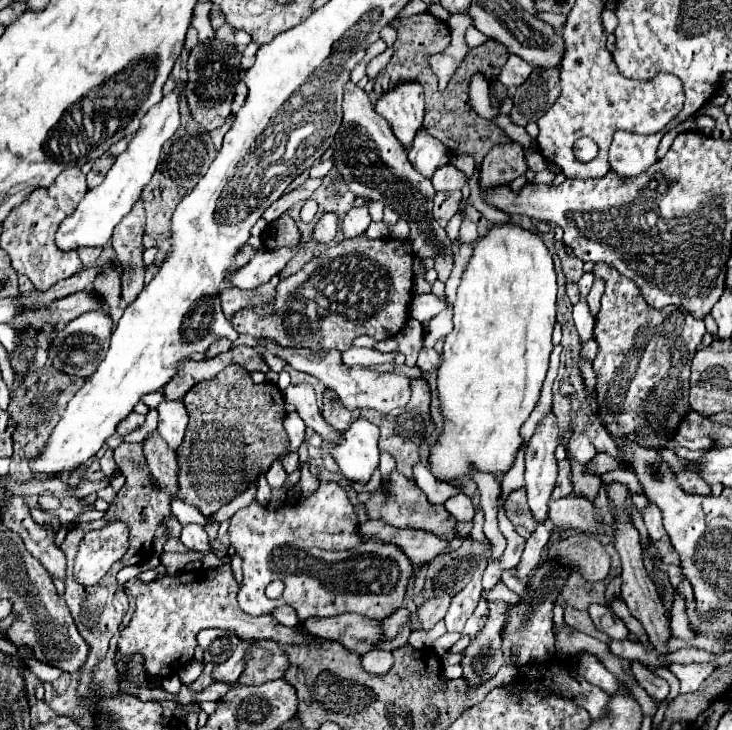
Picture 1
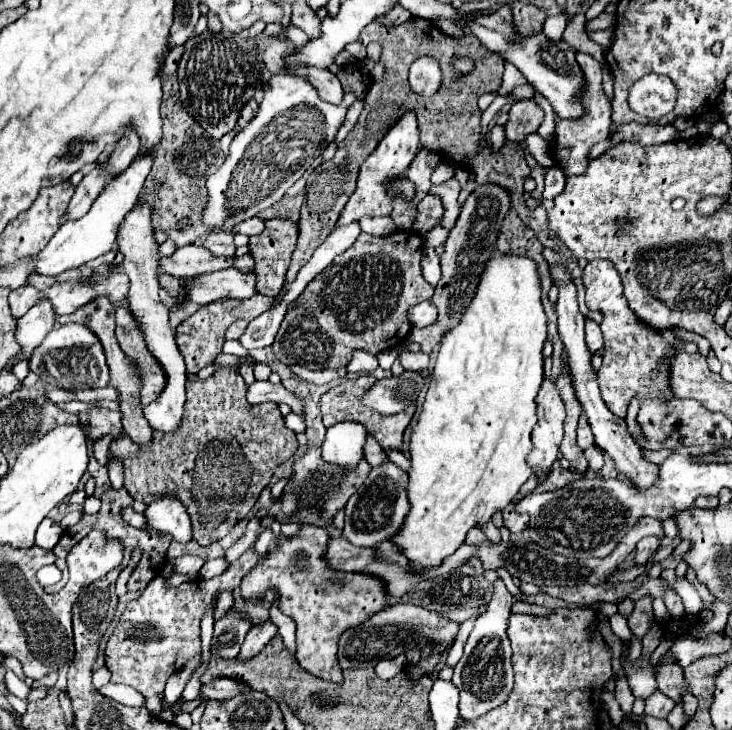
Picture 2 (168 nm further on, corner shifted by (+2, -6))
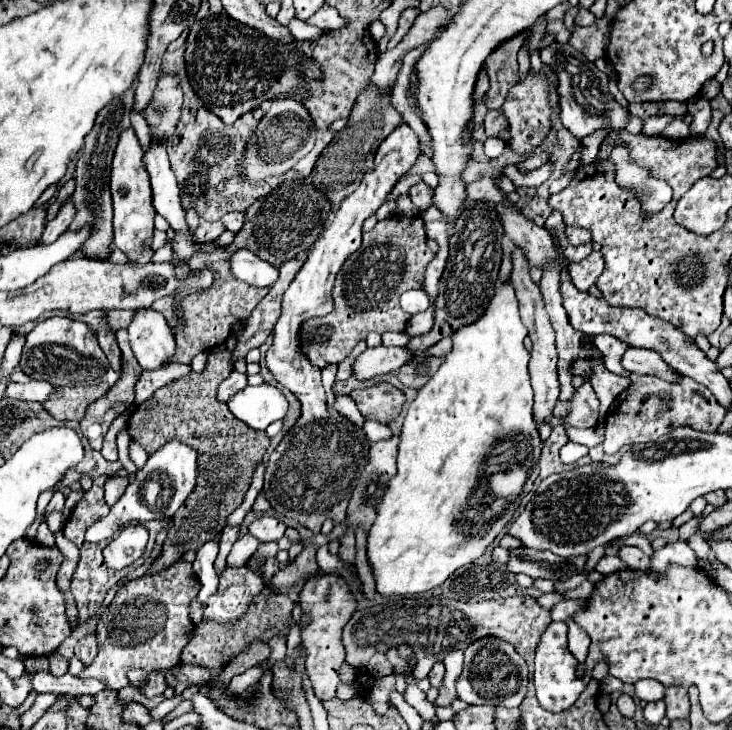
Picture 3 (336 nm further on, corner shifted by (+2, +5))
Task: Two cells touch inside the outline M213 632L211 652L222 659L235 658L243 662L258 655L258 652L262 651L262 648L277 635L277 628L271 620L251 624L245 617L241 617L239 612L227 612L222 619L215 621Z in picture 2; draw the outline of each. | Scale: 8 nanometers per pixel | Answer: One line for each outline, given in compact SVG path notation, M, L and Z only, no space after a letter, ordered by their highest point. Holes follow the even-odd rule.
M227 612L214 623L211 652L222 659L234 659L240 652L248 630L253 627L239 612Z
M271 620L253 624L253 627L248 630L241 645L240 652L235 659L240 662L252 659L252 657L258 655L258 652L262 651L262 648L266 647L266 644L276 635L277 628Z

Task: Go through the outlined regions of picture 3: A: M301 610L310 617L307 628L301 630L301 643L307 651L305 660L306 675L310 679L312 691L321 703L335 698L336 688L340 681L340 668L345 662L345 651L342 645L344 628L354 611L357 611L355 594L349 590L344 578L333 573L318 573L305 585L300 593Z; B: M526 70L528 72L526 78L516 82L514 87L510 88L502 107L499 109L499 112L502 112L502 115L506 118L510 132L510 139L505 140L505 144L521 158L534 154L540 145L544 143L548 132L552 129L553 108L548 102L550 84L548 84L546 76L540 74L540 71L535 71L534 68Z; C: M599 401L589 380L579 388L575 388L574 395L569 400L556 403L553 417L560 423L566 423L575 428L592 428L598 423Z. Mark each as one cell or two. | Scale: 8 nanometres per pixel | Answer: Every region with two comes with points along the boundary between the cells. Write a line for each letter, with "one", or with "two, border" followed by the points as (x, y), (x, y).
A: one
B: one
C: one

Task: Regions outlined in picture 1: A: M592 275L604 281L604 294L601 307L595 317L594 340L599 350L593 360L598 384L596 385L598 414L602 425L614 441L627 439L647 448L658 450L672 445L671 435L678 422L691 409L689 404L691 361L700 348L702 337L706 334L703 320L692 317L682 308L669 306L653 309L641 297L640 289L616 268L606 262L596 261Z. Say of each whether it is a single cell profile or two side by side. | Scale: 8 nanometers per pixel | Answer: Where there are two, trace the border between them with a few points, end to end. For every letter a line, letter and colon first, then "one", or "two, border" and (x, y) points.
A: one

